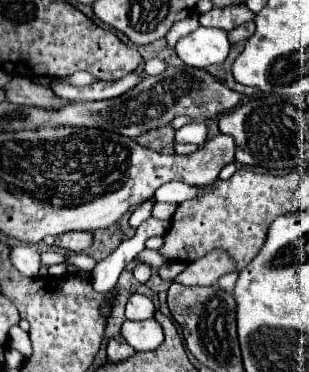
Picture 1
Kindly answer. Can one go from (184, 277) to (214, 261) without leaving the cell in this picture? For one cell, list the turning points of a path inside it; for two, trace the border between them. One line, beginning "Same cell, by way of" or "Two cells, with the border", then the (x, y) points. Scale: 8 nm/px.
Same cell, by way of (198, 265)

